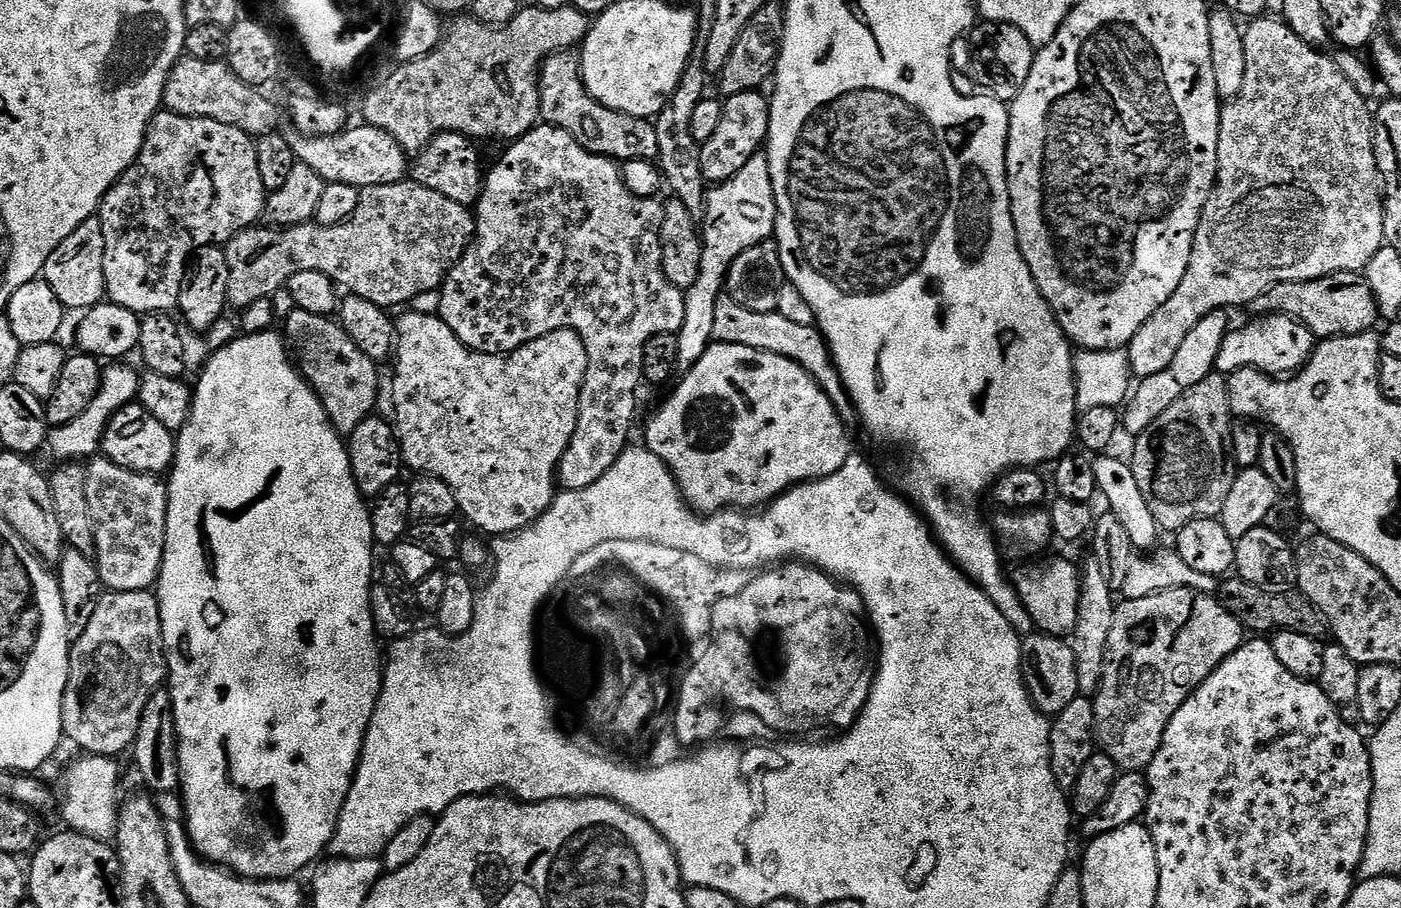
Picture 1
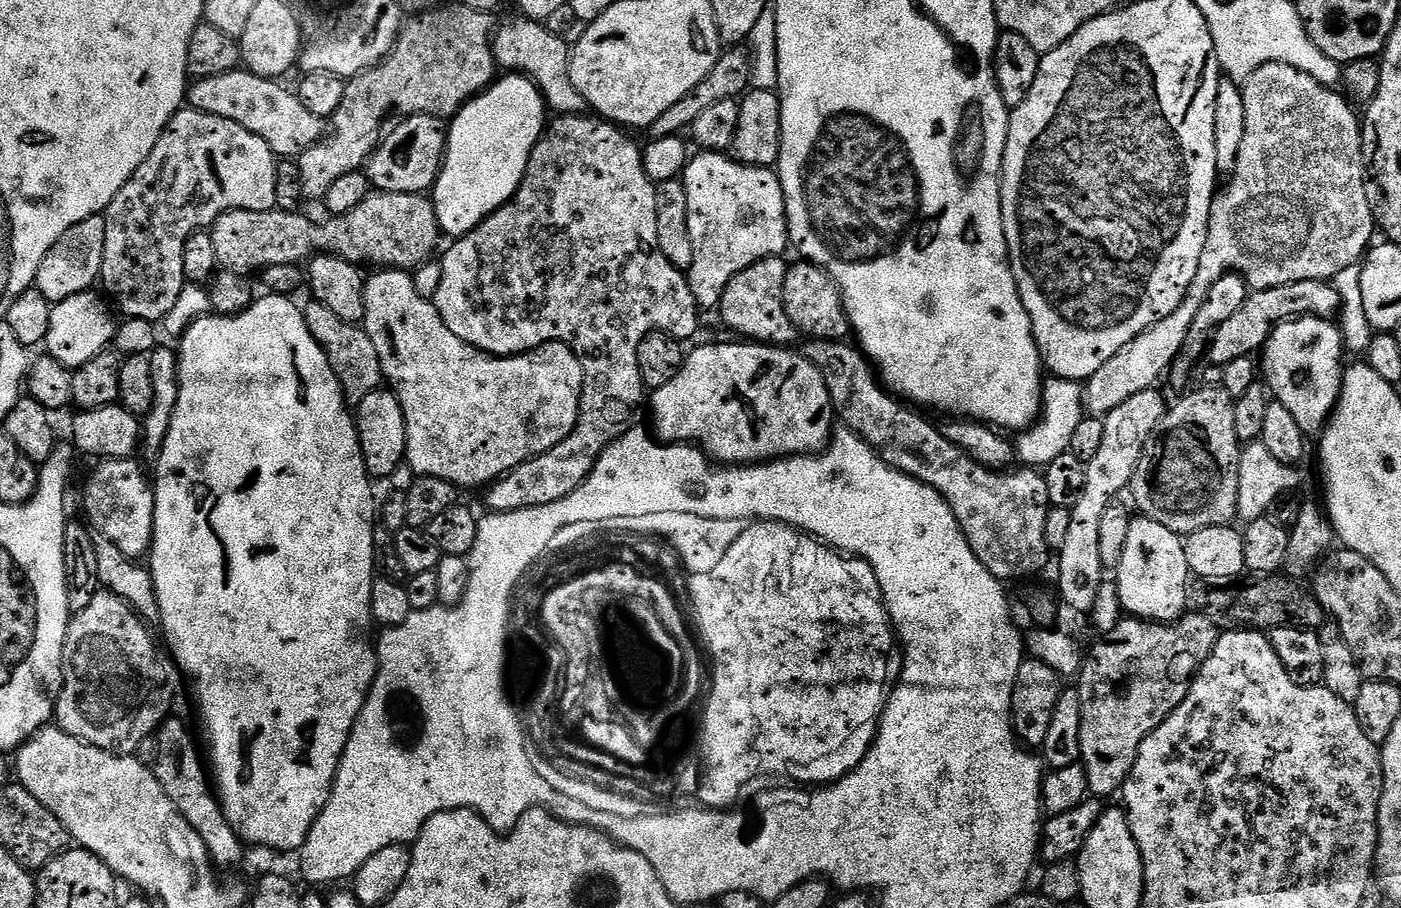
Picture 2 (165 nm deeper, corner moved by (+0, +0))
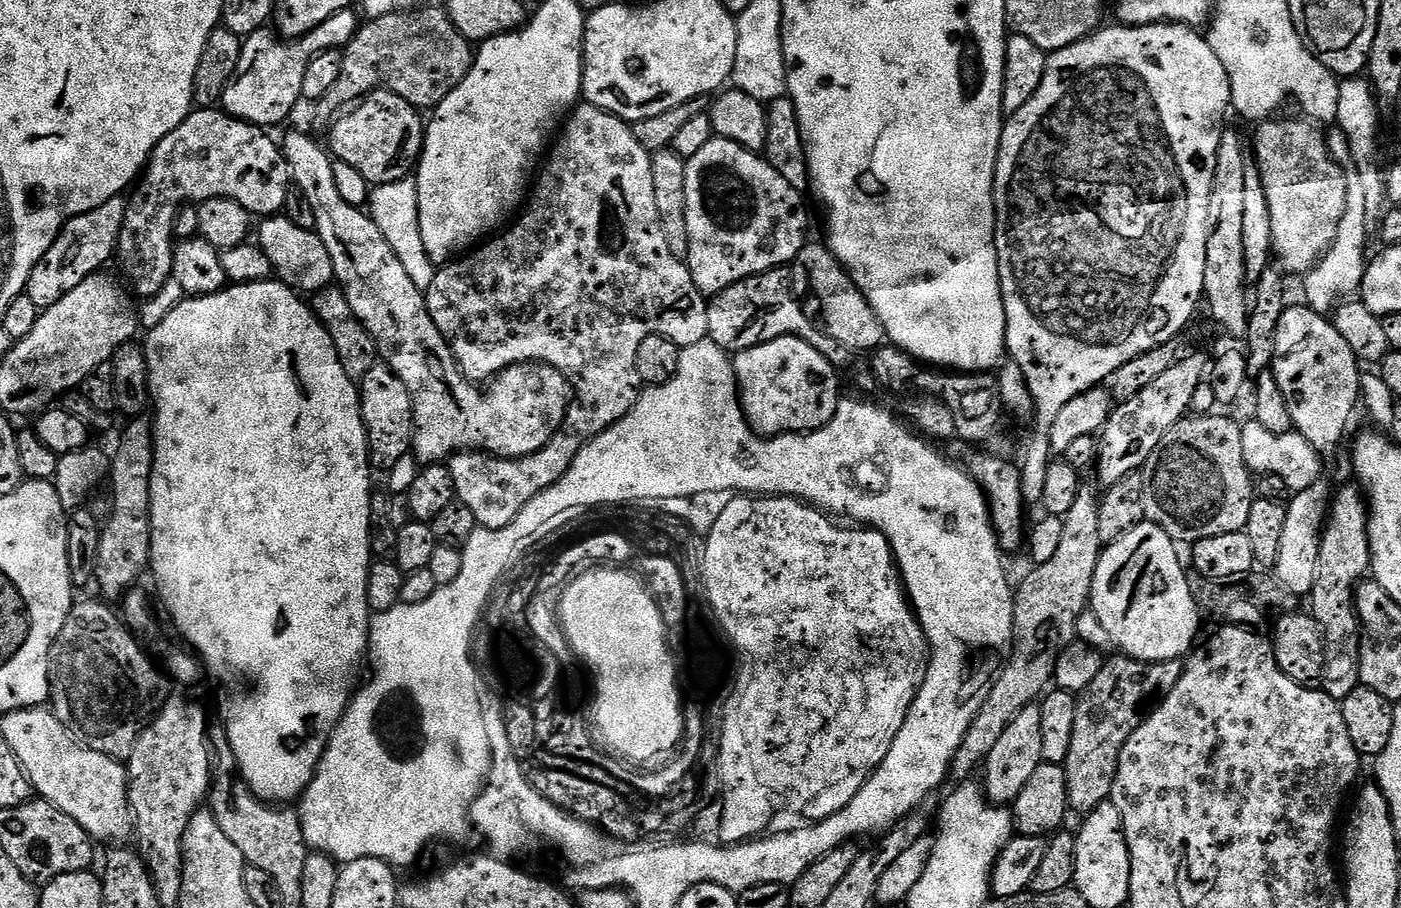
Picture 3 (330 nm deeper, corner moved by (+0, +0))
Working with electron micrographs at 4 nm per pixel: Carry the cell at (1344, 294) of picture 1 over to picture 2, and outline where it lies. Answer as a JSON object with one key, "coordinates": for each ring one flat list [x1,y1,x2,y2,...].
{"coordinates":[[1303,280,1286,286,1249,291,1242,307,1230,314,1229,320,1222,322,1218,330,1214,330,1212,341,1206,349,1206,360,1223,366,1243,356,1251,357,1252,352,1259,353,1263,349,1271,338,1272,331,1284,321,1295,320,1298,316,1317,316,1319,320,1332,320,1339,310,1339,294,1326,280]]}

